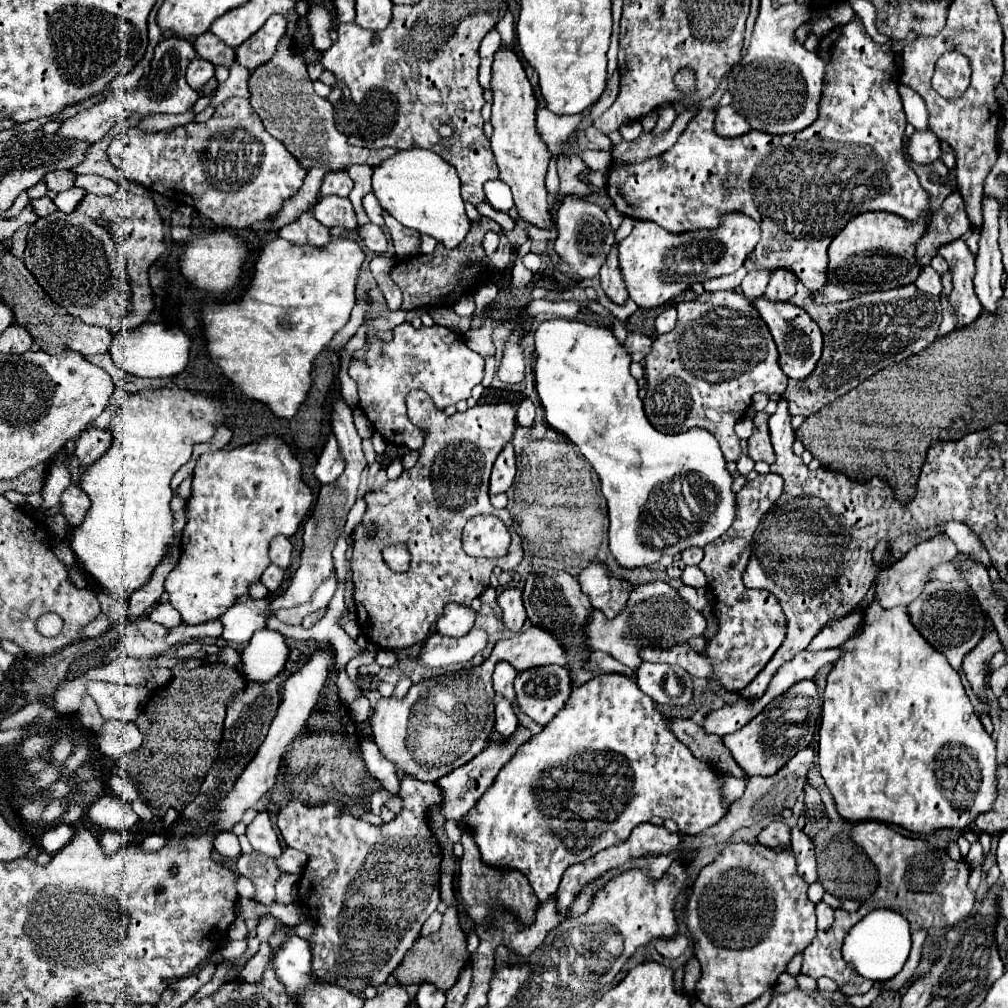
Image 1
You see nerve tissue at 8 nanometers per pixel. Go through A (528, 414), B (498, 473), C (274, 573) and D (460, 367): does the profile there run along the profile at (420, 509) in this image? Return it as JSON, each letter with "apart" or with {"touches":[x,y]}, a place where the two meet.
{"A":{"touches":[515,415]},"B":{"touches":[492,468]},"C":"apart","D":{"touches":[411,419]}}

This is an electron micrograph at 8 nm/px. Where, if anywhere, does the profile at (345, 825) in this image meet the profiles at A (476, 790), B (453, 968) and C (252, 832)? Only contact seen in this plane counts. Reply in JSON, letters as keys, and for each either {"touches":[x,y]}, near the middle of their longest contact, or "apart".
{"A":{"touches":[440,793]},"B":{"touches":[405,953]},"C":{"touches":[278,833]}}

